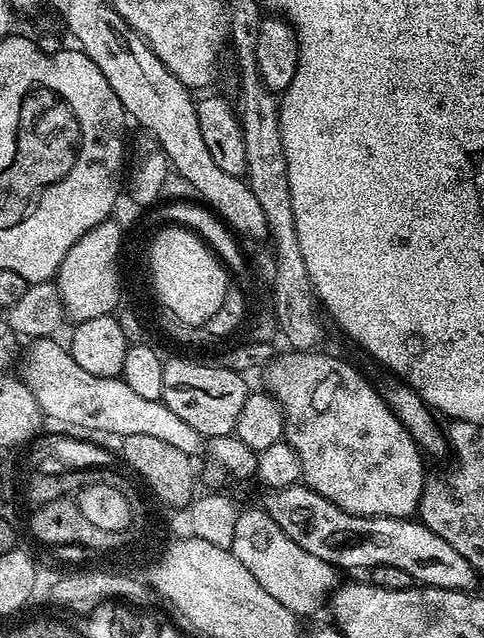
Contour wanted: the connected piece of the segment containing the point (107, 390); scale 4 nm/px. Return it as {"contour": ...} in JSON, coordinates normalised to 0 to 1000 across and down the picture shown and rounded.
{"contour":[[[116,528],[72,530],[58,538],[60,550],[50,550],[41,563],[39,591],[72,621],[87,650],[112,655],[134,668],[161,668],[167,674],[211,674],[217,680],[256,683],[322,683],[326,690],[370,702],[370,708],[393,715],[417,710],[419,688],[395,665],[384,665],[345,639],[333,627],[302,627],[285,621],[273,608],[262,608],[258,594],[207,592],[188,589],[174,577],[163,577],[132,541],[118,538]]]}

